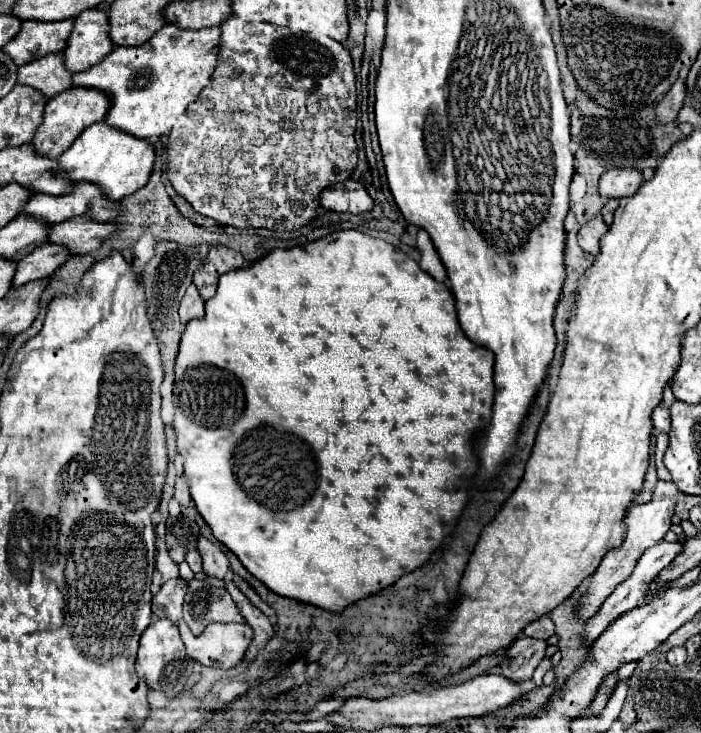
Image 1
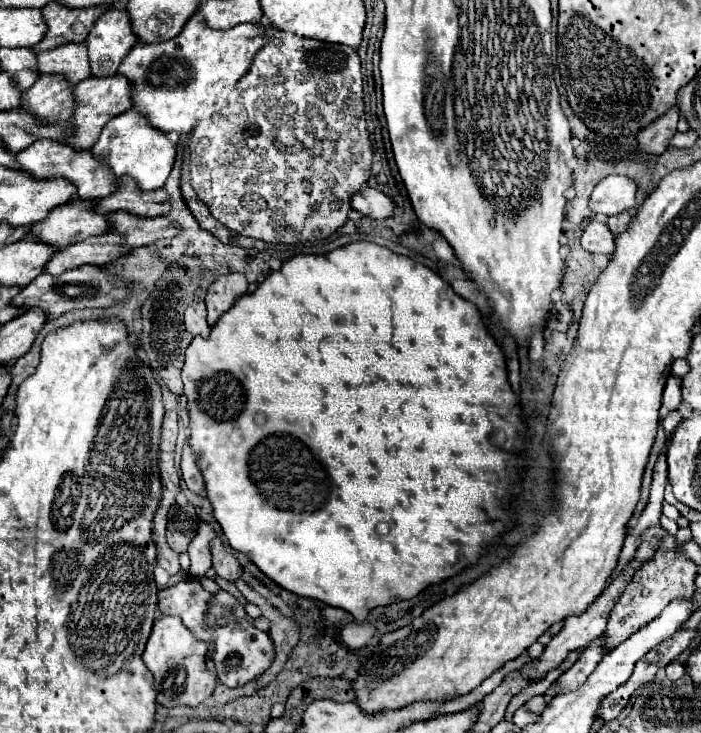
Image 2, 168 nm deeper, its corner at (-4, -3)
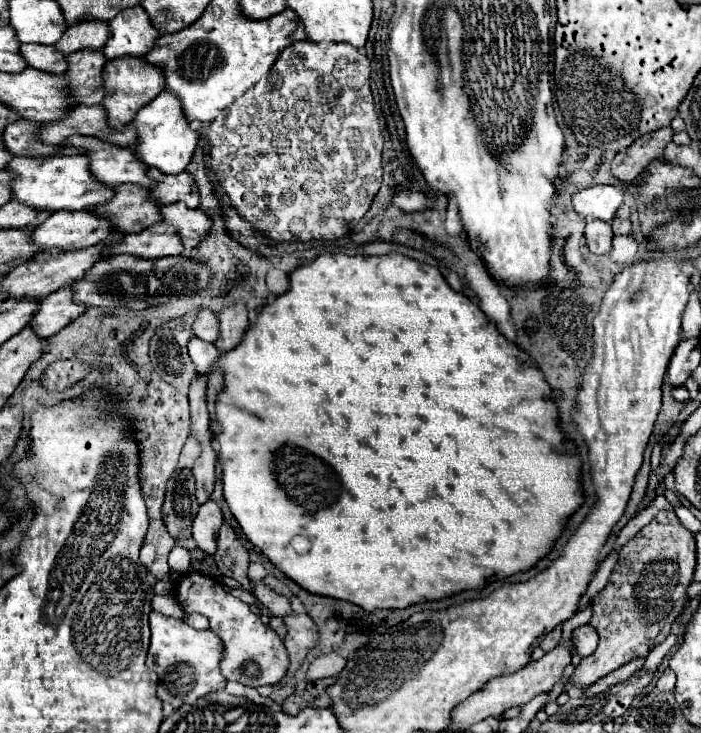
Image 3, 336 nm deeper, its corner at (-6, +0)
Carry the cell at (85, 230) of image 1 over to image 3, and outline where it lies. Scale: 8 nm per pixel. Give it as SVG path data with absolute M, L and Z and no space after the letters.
M183 201L163 207L163 223L175 225L181 239L189 243L199 243L209 235L213 221L201 209L189 209Z

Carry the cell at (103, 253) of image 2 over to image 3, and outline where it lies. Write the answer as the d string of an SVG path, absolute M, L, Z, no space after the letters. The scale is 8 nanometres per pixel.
M155 223L149 229L133 235L125 235L119 245L109 247L111 255L129 253L145 259L159 259L167 255L183 255L185 245L177 235L177 227L169 227L165 223Z

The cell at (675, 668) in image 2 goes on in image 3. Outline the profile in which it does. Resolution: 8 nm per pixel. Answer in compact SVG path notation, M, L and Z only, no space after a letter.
M665 669L663 675L661 675L659 681L657 681L657 689L659 689L659 691L671 691L673 687L675 687L675 675L673 675L673 671Z

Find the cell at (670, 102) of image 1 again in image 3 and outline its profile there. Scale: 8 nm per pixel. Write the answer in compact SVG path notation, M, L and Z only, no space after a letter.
M671 127L657 129L653 133L639 137L637 141L633 141L633 145L615 155L611 175L617 179L621 187L629 187L653 159L663 155L663 149L671 141L671 137L673 137Z

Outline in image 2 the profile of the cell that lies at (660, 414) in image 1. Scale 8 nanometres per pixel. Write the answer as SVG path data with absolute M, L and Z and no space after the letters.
M669 378L667 386L665 386L665 394L663 394L663 410L665 412L673 412L679 410L681 406L681 394L679 394L679 378Z

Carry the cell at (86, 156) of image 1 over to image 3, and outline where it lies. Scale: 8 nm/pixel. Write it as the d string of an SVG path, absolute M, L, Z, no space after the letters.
M163 91L161 95L157 95L145 109L141 109L135 115L131 125L139 133L139 143L137 143L137 147L133 147L133 151L149 167L157 167L159 171L163 171L167 175L181 173L187 169L187 165L197 149L199 133L195 129L191 129L191 121L187 121L187 117L183 115L181 101L173 93Z

